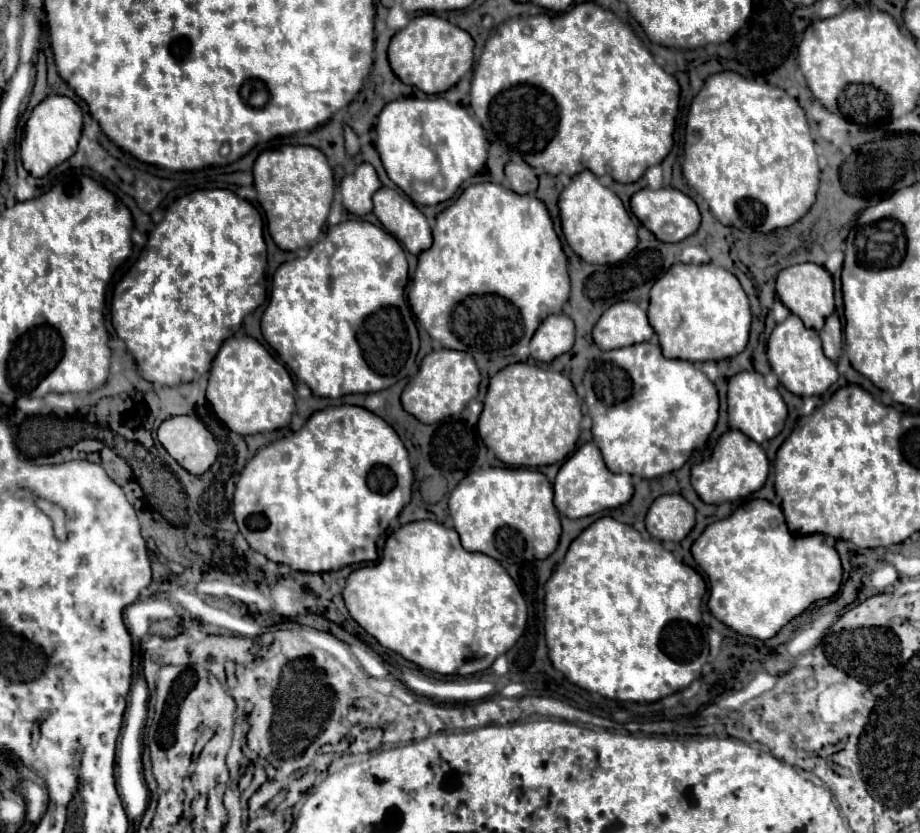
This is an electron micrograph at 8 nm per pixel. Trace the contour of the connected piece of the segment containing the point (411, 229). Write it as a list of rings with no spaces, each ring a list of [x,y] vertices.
[[[380,187],[374,193],[374,215],[382,227],[392,233],[412,255],[418,255],[432,245],[428,219],[398,191]]]

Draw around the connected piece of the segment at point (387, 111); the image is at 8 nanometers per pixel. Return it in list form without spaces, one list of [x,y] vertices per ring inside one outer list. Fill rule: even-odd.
[[[436,95],[427,96],[424,99],[402,97],[388,103],[378,115],[374,145],[376,145],[376,151],[380,153],[380,159],[388,177],[416,205],[438,205],[454,197],[454,193],[466,179],[484,170],[488,155],[488,141],[482,131],[482,125],[462,105],[448,103],[444,97],[436,97]]]

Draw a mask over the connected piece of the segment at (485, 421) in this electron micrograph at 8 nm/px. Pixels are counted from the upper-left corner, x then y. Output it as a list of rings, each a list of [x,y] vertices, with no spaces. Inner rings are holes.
[[[514,363],[490,379],[478,433],[494,455],[514,467],[540,467],[564,461],[580,435],[580,403],[568,377],[536,365]]]

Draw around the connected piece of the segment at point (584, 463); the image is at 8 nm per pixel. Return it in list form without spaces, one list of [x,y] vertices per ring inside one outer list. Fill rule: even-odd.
[[[584,443],[574,455],[570,455],[560,467],[554,481],[554,505],[560,515],[570,519],[588,517],[604,509],[614,509],[628,503],[634,495],[632,477],[628,473],[610,473],[604,465],[602,453],[594,443]]]

